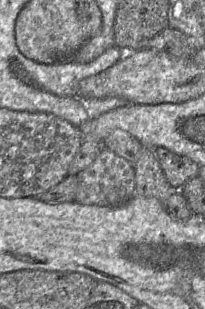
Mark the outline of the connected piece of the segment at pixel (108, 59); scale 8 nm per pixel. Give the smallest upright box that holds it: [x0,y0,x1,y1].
[20,46,124,97]

